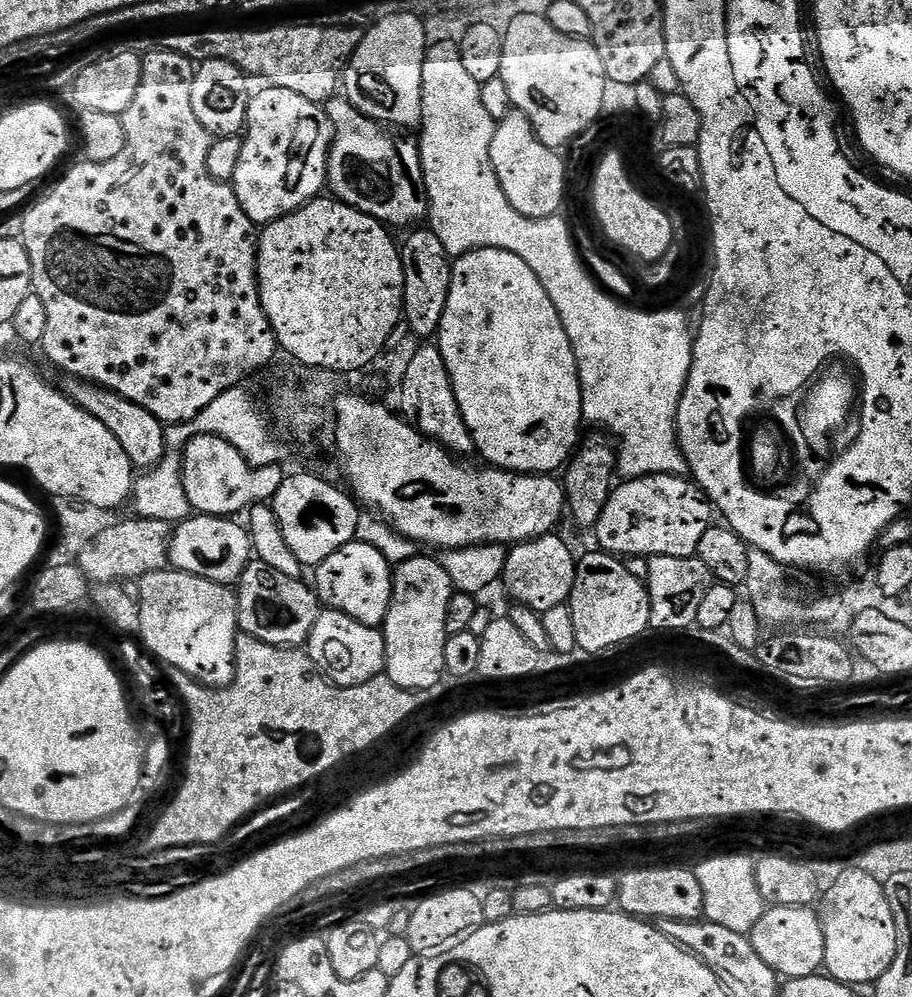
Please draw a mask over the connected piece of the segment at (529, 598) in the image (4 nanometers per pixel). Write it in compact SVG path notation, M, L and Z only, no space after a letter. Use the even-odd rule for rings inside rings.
M556 535L539 536L537 540L526 540L515 545L506 558L502 577L502 585L516 604L525 604L530 610L541 614L554 610L554 606L567 604L574 590L578 556L568 549L562 537Z

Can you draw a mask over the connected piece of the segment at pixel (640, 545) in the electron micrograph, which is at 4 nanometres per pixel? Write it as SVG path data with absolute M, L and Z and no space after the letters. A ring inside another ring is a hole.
M654 474L633 480L624 480L613 487L610 498L606 502L606 510L602 510L602 518L596 523L594 535L601 549L614 556L669 556L670 558L695 557L698 542L702 542L702 534L713 527L714 509L703 490L696 481L687 475L671 476L670 474Z

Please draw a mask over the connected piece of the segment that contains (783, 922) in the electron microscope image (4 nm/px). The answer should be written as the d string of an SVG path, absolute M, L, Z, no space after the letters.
M777 904L769 907L754 926L750 939L754 950L764 961L766 966L775 970L777 976L793 980L794 978L806 978L815 976L824 967L824 943L822 942L822 926L820 925L820 913L815 907L809 906L782 906Z

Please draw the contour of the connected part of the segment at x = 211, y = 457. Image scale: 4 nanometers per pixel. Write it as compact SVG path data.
M196 436L182 448L184 489L189 505L206 516L235 517L256 504L267 504L278 494L286 472L280 464L252 468L230 442L217 436Z

